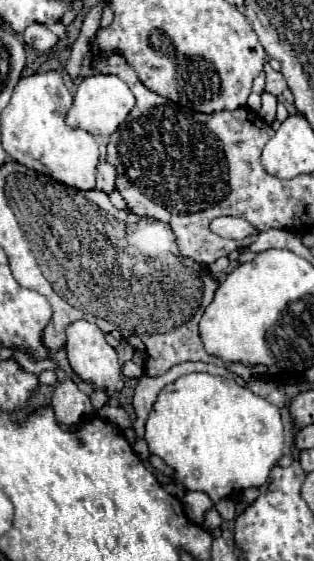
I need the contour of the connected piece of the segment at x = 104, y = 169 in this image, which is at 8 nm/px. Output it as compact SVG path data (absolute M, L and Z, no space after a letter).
M101 160L97 166L97 190L103 190L105 194L115 190L115 168L105 160Z

